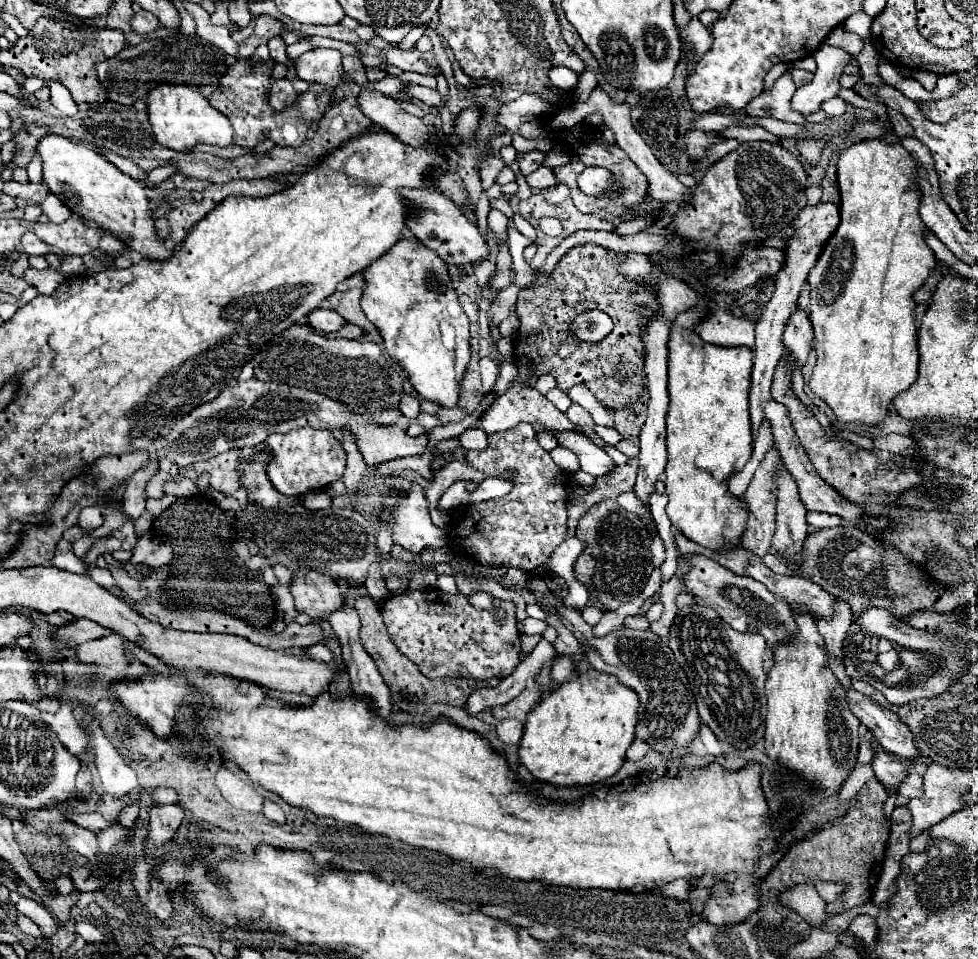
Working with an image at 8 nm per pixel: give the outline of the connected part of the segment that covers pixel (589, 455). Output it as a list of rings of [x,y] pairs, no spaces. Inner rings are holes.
[[[544,429],[546,433],[552,433],[558,441],[560,447],[570,449],[578,459],[580,459],[580,469],[590,473],[592,477],[602,477],[614,469],[614,461],[606,455],[606,451],[598,445],[594,445],[592,439],[588,439],[584,433],[578,431],[550,431]]]

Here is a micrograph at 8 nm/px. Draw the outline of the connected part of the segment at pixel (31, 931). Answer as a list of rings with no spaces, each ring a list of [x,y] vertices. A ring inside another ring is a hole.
[[[18,913],[16,924],[25,934],[28,934],[35,938],[39,938],[42,936],[39,927],[30,918],[22,915],[22,913]]]

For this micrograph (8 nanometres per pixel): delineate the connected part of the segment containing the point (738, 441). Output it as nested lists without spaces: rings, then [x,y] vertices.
[[[686,311],[684,315],[678,315],[676,323],[670,327],[670,341],[668,341],[668,393],[670,393],[670,409],[668,409],[668,417],[666,417],[666,443],[668,443],[668,465],[666,465],[666,495],[670,497],[668,505],[666,505],[666,513],[672,521],[672,525],[688,539],[692,539],[694,543],[712,549],[712,551],[726,551],[732,547],[740,545],[740,537],[744,535],[744,523],[748,519],[748,507],[746,501],[742,497],[734,497],[728,491],[728,479],[732,473],[742,471],[742,467],[750,461],[752,457],[752,425],[750,425],[750,415],[748,415],[748,391],[750,391],[750,373],[752,373],[752,351],[748,351],[748,347],[716,347],[710,343],[704,343],[694,331],[694,323],[696,319],[702,317],[702,311]]]

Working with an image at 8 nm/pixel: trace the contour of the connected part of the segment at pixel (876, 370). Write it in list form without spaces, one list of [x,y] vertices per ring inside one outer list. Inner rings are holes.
[[[868,139],[868,141],[860,141],[856,145],[850,145],[838,161],[838,185],[840,185],[840,227],[838,231],[832,235],[832,239],[828,241],[828,245],[824,247],[820,261],[816,263],[816,267],[810,271],[808,275],[808,283],[810,283],[810,321],[814,327],[814,341],[816,341],[816,367],[814,373],[810,377],[810,389],[816,397],[820,397],[836,415],[836,419],[844,425],[850,423],[862,423],[862,425],[878,425],[884,421],[884,417],[888,415],[888,405],[892,403],[892,399],[906,391],[916,379],[918,379],[918,343],[916,343],[916,327],[914,327],[914,309],[916,303],[912,301],[912,293],[924,283],[924,279],[932,273],[936,259],[934,253],[928,249],[928,245],[924,243],[922,231],[924,231],[924,223],[918,215],[918,185],[914,181],[916,177],[916,165],[912,161],[912,157],[908,155],[908,151],[904,147],[900,147],[900,143],[894,145],[886,145],[880,139]]]

